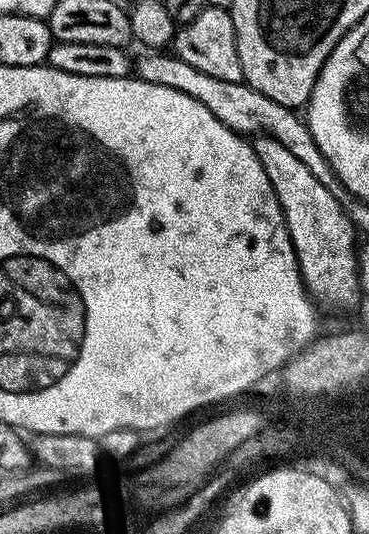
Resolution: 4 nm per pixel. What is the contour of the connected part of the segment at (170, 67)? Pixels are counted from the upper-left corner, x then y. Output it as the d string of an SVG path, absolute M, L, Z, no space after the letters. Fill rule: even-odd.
M143 52L140 58L134 59L133 74L149 84L161 84L165 88L185 92L185 96L193 96L197 104L205 104L205 108L209 108L209 112L213 112L213 116L217 116L217 120L221 120L221 124L228 126L234 134L268 134L273 136L273 140L281 140L281 144L285 144L285 148L289 148L289 152L293 152L293 156L297 156L297 160L301 160L301 164L305 164L305 168L309 168L309 172L313 172L321 184L334 191L340 189L337 176L333 168L329 168L325 156L321 156L321 148L317 148L317 140L313 140L306 121L300 115L298 118L295 115L298 113L292 107L269 100L269 96L257 92L244 81L217 80L205 72L197 72L197 68L185 64L185 60L176 58L171 52Z

